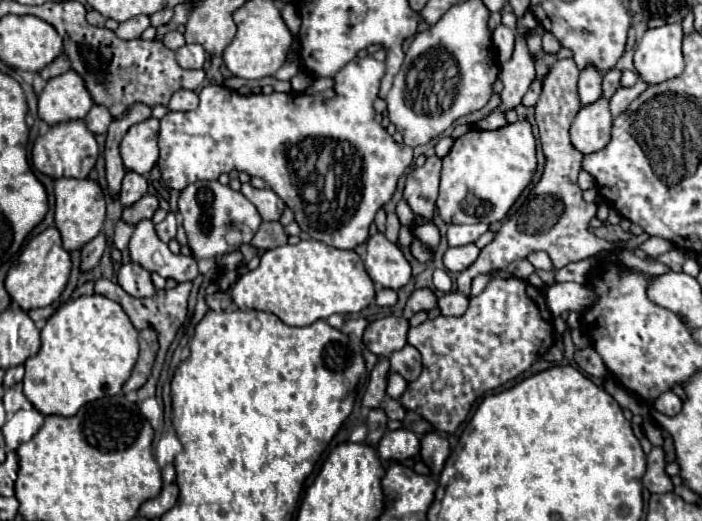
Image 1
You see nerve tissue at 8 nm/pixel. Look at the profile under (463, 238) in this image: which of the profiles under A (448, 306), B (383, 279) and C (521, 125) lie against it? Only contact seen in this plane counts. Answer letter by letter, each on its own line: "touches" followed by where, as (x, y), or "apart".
A: apart
B: apart
C: touches (468, 223)

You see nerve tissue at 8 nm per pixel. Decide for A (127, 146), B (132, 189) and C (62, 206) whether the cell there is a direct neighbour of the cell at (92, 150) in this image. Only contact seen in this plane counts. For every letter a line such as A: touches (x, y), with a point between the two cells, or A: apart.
A: apart
B: apart
C: touches (71, 176)

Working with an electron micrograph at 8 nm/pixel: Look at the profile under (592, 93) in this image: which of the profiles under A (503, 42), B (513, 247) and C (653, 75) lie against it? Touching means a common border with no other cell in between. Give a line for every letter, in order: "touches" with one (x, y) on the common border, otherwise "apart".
A: apart
B: touches (577, 91)
C: apart

